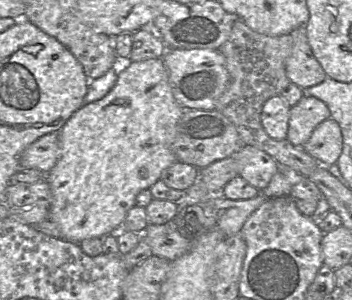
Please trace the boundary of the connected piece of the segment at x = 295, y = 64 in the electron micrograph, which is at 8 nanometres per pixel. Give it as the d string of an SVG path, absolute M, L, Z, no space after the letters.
M305 26L294 29L290 35L292 49L285 66L289 81L301 89L310 88L323 82L327 75L311 50Z

